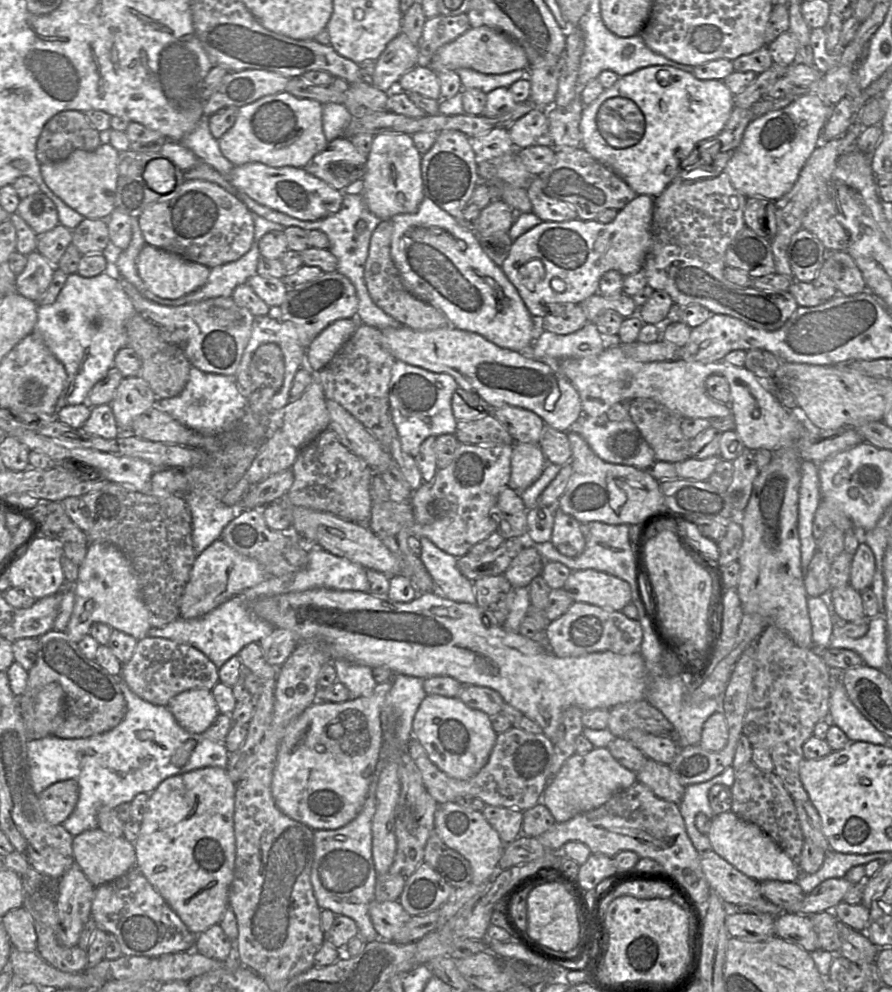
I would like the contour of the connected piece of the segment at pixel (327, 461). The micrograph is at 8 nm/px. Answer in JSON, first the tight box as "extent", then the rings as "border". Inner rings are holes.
{"extent":[285,427,374,525],"border":[[[331,427],[299,449],[291,470],[294,482],[285,494],[289,505],[328,512],[367,525],[371,516],[370,485],[374,473],[364,460],[340,442]]]}

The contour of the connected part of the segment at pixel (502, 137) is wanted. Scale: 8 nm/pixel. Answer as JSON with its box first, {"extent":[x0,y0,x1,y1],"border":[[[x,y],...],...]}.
{"extent":[471,128,516,160],"border":[[[495,128],[471,139],[471,146],[480,160],[499,159],[516,151],[508,129]]]}

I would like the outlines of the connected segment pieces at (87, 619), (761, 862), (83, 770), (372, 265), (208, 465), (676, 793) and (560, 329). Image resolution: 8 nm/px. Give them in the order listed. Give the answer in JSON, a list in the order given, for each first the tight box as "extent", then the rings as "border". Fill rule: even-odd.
[{"extent":[66,542,151,642],"border":[[[90,542],[74,584],[75,604],[66,634],[79,642],[89,634],[94,623],[109,625],[138,641],[151,629],[149,611],[143,600],[140,579],[130,559],[117,546],[107,542]]]},{"extent":[708,811,800,883],"border":[[[732,811],[723,812],[711,819],[708,837],[714,852],[759,883],[769,880],[796,882],[800,876],[798,865],[773,838],[758,825],[743,820]]]},{"extent":[27,675,230,836],"border":[[[118,675],[120,678],[119,685],[121,692],[124,696],[125,702],[126,702],[126,714],[124,716],[124,719],[113,729],[99,734],[95,736],[91,736],[88,738],[75,738],[75,739],[63,739],[60,737],[56,737],[53,735],[49,735],[43,738],[38,738],[38,739],[30,739],[27,744],[27,752],[28,752],[28,761],[30,765],[30,778],[31,778],[31,783],[34,792],[39,795],[41,792],[43,792],[46,788],[48,788],[50,785],[58,782],[58,781],[64,781],[64,780],[75,780],[78,783],[79,786],[79,797],[78,797],[78,802],[76,804],[76,807],[74,811],[71,813],[71,815],[63,822],[61,823],[63,827],[73,836],[79,835],[82,832],[85,832],[87,830],[92,830],[95,828],[98,828],[98,822],[97,822],[97,815],[98,811],[100,808],[103,806],[108,806],[111,808],[116,808],[119,806],[121,803],[130,803],[133,798],[139,794],[139,793],[147,793],[150,794],[153,792],[156,787],[166,778],[178,774],[183,774],[192,770],[200,769],[200,768],[205,768],[205,767],[220,767],[220,768],[226,768],[228,758],[230,753],[227,751],[223,743],[212,741],[204,736],[204,733],[202,734],[195,734],[195,733],[189,733],[185,729],[183,729],[175,720],[174,716],[172,713],[169,711],[169,709],[165,706],[161,705],[155,705],[152,703],[149,703],[140,697],[138,697],[136,694],[134,694],[129,687],[126,685],[126,683],[121,679],[120,675]],[[188,740],[195,740],[196,745],[195,747],[191,750],[190,756],[186,763],[182,765],[178,765],[174,763],[174,756],[177,752],[177,750],[183,746],[184,743],[186,743]]]},{"extent":[364,220,447,330],"border":[[[391,220],[381,221],[374,230],[365,263],[364,280],[374,303],[401,325],[415,330],[434,330],[447,326],[445,315],[433,305],[417,298],[403,284],[400,273],[391,257],[391,239],[393,223]]]},{"extent":[154,366,277,554],"border":[[[193,366],[182,392],[172,398],[156,399],[154,408],[196,432],[219,439],[219,447],[207,452],[206,461],[201,466],[186,469],[189,490],[183,499],[190,508],[192,539],[199,554],[214,541],[221,539],[223,529],[237,516],[237,507],[225,505],[221,498],[243,477],[269,437],[277,411],[272,411],[270,416],[254,413],[234,377],[206,373]]]},{"extent":[636,759,686,804],"border":[[[647,759],[636,775],[638,781],[649,787],[659,798],[680,804],[686,786],[680,782],[669,765]]]},{"extent":[542,304,587,335],"border":[[[560,304],[542,318],[543,329],[559,335],[574,333],[587,323],[587,316],[578,304]]]}]

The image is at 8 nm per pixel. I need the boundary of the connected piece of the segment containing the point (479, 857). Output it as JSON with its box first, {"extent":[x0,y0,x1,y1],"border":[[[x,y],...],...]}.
{"extent":[435,802,505,884],"border":[[[457,802],[438,804],[435,811],[435,832],[446,846],[466,858],[471,866],[474,884],[489,883],[498,871],[505,844],[481,811],[465,808]]]}

